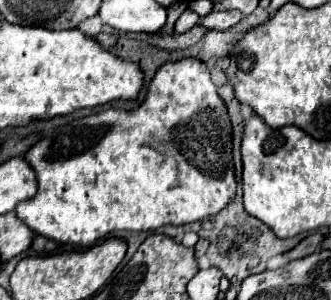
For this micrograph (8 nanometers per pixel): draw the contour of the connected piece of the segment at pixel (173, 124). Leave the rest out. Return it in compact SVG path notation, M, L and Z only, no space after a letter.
M184 58L178 62L162 64L150 82L144 102L138 108L128 110L128 108L112 106L100 114L72 120L70 124L64 124L60 128L46 132L46 136L38 144L34 144L30 148L30 152L26 152L26 160L32 164L34 172L38 172L38 192L16 208L18 218L24 220L28 224L28 228L32 228L40 236L46 236L46 238L52 238L52 240L58 240L64 244L82 246L82 248L92 246L96 240L106 238L110 232L148 232L148 230L158 230L168 224L182 226L182 224L202 222L202 220L218 214L220 210L224 210L236 194L236 174L234 174L234 160L232 160L232 122L228 116L226 102L220 98L214 82L212 82L208 66L198 58Z

